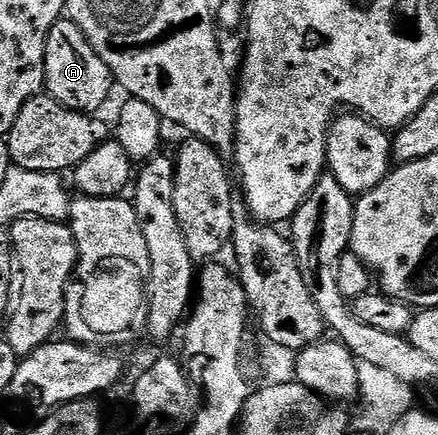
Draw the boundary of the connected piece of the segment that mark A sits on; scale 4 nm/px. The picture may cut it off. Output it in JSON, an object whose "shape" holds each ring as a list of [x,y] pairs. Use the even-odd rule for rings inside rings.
{"shape":[[[57,21],[46,39],[44,87],[47,96],[54,98],[59,105],[93,115],[101,112],[100,108],[107,103],[108,96],[111,95],[112,89],[114,90],[112,73],[73,21]]]}

